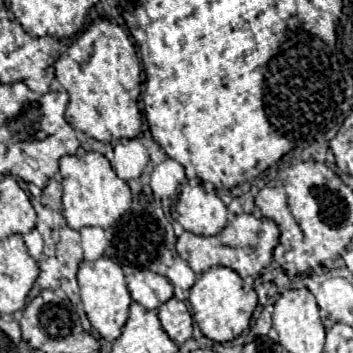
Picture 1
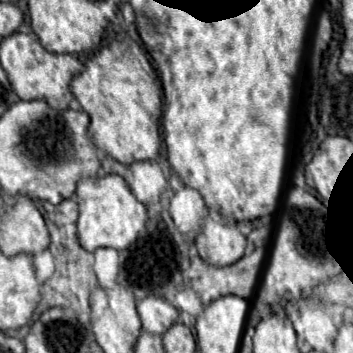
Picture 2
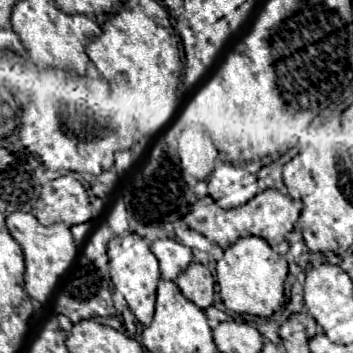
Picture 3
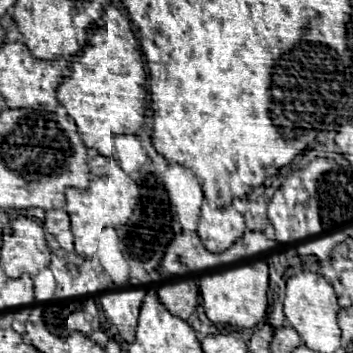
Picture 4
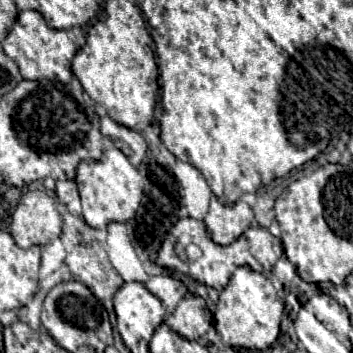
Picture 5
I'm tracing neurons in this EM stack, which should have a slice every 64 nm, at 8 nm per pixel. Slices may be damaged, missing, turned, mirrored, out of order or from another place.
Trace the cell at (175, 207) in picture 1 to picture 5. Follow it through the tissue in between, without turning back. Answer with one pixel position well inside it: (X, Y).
(225, 223)

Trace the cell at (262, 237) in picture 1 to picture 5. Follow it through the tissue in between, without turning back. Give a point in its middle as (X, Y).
(210, 264)

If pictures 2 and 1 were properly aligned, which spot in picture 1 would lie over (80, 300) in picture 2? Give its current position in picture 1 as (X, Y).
(71, 280)

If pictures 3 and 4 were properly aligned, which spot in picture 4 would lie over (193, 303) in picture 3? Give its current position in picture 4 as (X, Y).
(177, 313)

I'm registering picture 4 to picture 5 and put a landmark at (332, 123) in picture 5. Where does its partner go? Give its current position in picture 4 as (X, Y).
(319, 118)

